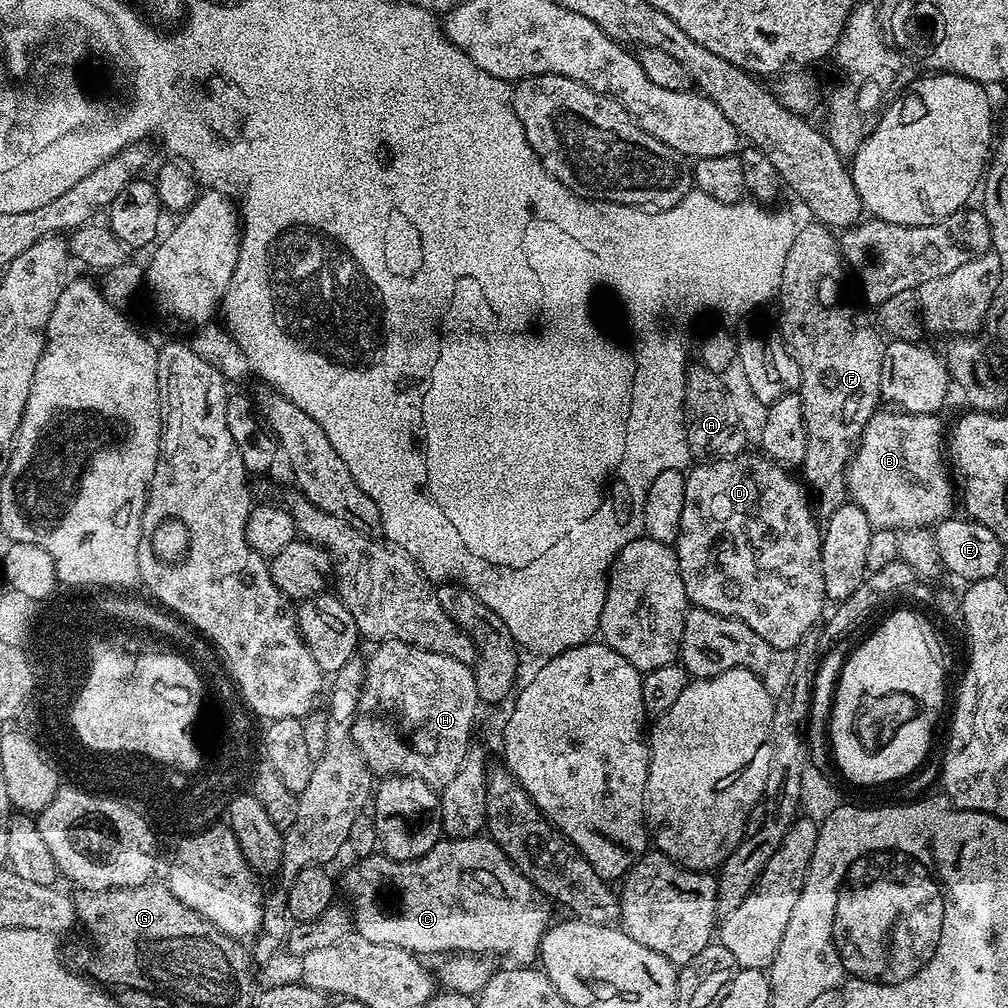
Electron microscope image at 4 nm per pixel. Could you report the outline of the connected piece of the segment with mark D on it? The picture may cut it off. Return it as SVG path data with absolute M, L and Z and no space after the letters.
M763 454L748 455L712 458L707 462L697 463L700 464L697 468L689 467L687 469L681 526L674 543L676 557L678 558L678 570L682 574L682 586L686 586L686 594L691 607L710 610L714 614L722 614L726 618L746 622L746 626L750 626L750 630L754 630L754 634L759 634L762 638L766 638L766 642L770 642L773 650L780 650L780 648L795 650L805 643L804 635L816 623L819 625L825 615L826 597L824 594L824 579L822 578L822 554L820 553L822 524L814 511L813 501L810 499L805 485L797 477L796 481L788 473L791 471L787 467L777 464L776 461L768 459Z

